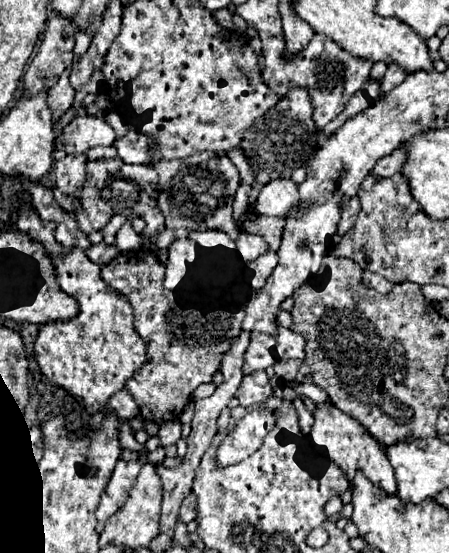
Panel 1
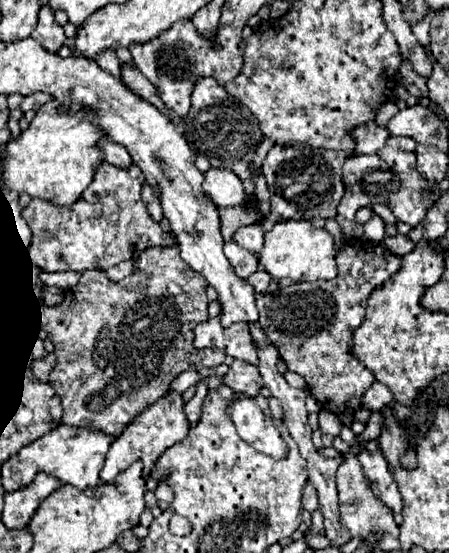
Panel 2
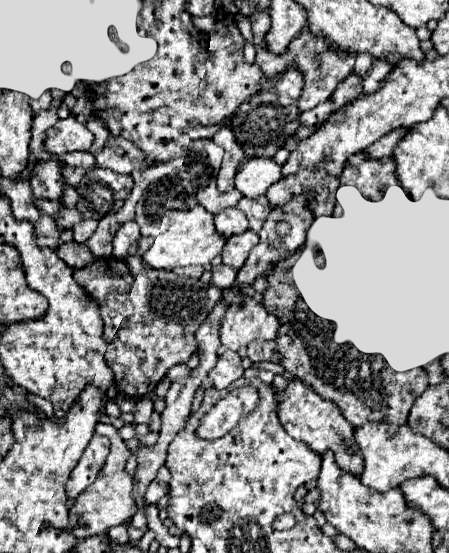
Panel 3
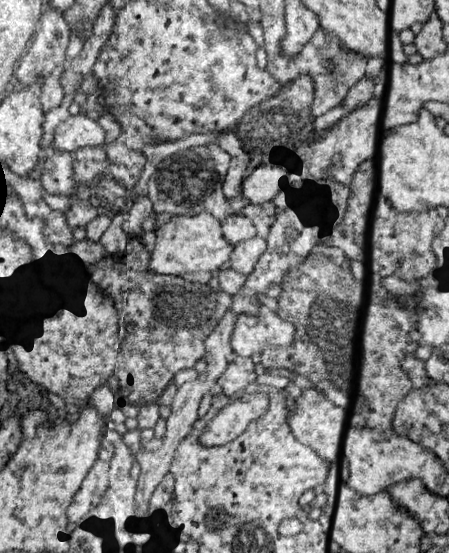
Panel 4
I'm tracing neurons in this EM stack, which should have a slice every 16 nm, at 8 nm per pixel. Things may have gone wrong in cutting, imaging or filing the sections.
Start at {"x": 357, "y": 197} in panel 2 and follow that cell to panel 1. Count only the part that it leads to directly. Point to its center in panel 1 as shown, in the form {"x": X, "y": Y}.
{"x": 133, "y": 190}

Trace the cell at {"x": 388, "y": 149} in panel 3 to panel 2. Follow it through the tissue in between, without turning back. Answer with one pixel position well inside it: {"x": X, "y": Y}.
{"x": 116, "y": 155}

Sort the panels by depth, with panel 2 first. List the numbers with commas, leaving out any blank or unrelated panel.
2, 1, 4, 3

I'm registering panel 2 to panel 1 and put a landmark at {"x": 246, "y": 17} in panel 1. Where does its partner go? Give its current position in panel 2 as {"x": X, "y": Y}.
{"x": 257, "y": 6}

